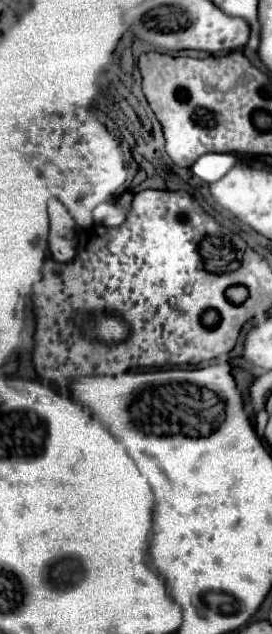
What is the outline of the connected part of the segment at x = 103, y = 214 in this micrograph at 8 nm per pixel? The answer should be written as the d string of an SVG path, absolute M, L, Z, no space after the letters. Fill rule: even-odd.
M123 193L117 201L97 205L95 211L93 211L95 223L103 223L107 227L121 225L125 221L125 213L127 213L129 203L131 203L131 193Z

